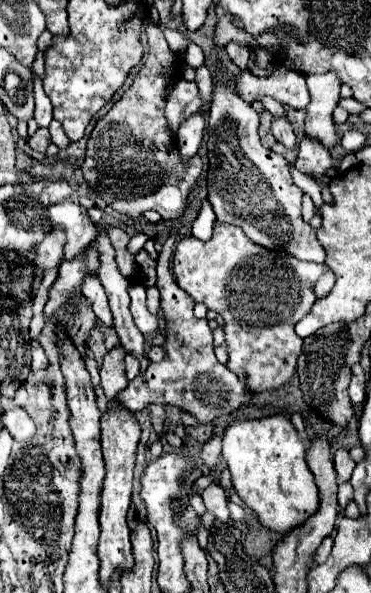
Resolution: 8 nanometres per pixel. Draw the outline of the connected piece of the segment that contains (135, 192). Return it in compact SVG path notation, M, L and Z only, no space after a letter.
M156 24L146 26L146 38L148 52L140 72L136 72L132 86L122 94L122 98L96 122L80 170L94 194L116 212L138 218L142 212L154 210L162 220L176 220L182 216L190 190L202 172L202 160L194 154L184 162L164 116L166 88L172 80L182 76L184 60L180 54L170 50Z

